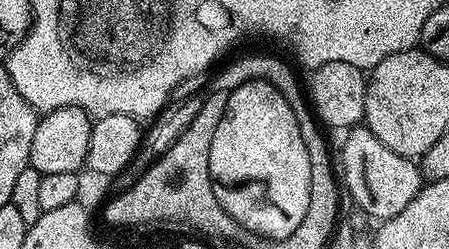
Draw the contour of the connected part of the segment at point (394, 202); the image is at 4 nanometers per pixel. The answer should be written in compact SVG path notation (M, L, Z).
M354 127L348 130L344 137L345 142L341 145L341 161L339 157L339 173L343 178L344 188L347 193L347 188L349 188L349 193L353 196L354 203L363 212L377 217L376 219L388 219L399 215L399 211L403 211L415 199L415 195L419 195L419 191L423 188L423 174L420 164L412 157L404 157L395 151L391 151L391 147L387 147L387 143L380 141L367 127Z

